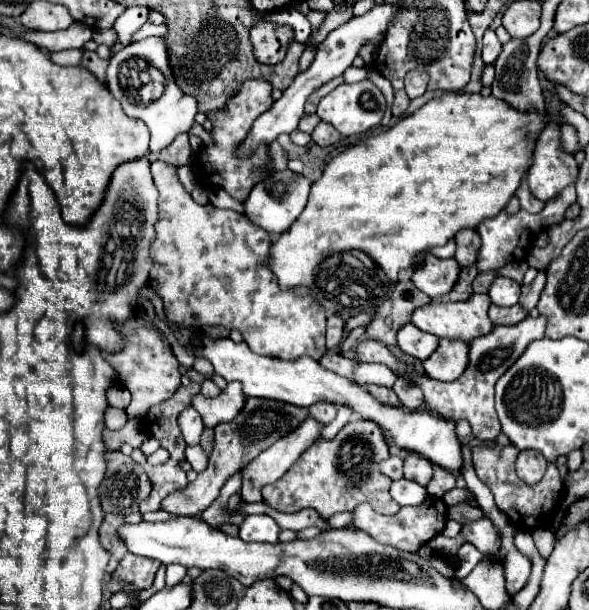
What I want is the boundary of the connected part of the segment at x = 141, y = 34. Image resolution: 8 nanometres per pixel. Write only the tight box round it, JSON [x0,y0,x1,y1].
[132,22,168,42]

